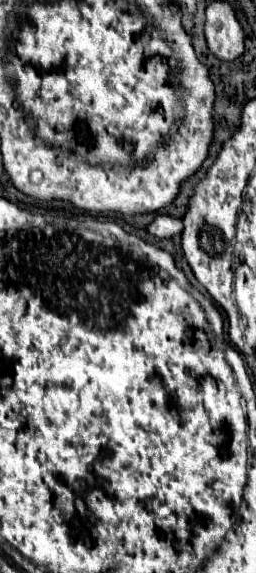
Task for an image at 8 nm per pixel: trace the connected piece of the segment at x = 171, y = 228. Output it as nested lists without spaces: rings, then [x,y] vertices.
[[[157,215],[151,223],[149,223],[149,233],[155,237],[173,237],[179,235],[183,229],[181,219],[171,217],[171,215]]]

